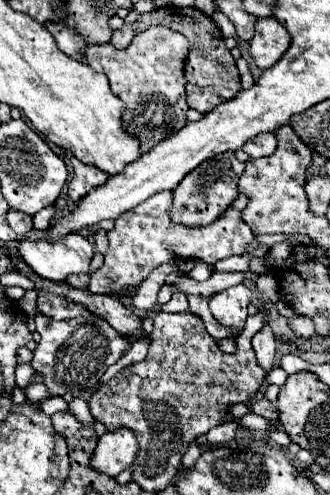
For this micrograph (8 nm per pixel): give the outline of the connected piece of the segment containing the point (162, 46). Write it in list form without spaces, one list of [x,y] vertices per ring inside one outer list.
[[[150,27],[136,35],[128,49],[108,45],[90,45],[86,49],[88,65],[102,71],[110,79],[112,93],[126,103],[124,127],[140,139],[142,153],[148,153],[170,133],[186,125],[186,93],[184,93],[184,61],[188,55],[188,39],[168,27]]]

